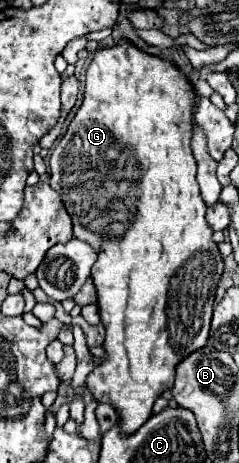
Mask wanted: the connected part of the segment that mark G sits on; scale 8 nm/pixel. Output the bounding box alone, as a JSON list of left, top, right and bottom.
[49,41,223,435]

